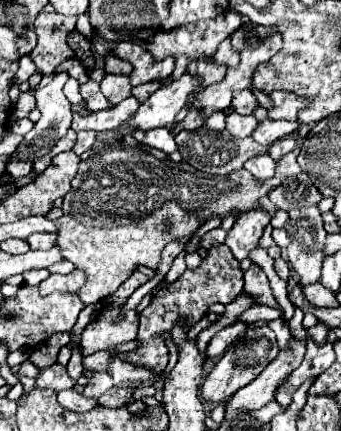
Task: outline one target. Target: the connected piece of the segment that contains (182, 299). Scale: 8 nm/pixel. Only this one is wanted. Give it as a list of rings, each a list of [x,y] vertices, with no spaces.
[[[227,245],[212,247],[200,269],[184,271],[176,283],[172,283],[166,289],[160,289],[152,297],[150,305],[140,313],[140,327],[138,327],[138,337],[136,337],[140,345],[134,351],[118,353],[118,357],[122,357],[124,361],[128,361],[136,367],[144,367],[154,373],[162,373],[168,364],[168,348],[162,335],[170,333],[170,327],[174,327],[174,323],[178,323],[178,319],[186,319],[186,327],[192,327],[204,315],[208,315],[210,305],[230,303],[232,299],[242,293],[242,287],[244,287],[242,275],[244,275],[244,271],[240,269],[240,261],[230,255]]]

